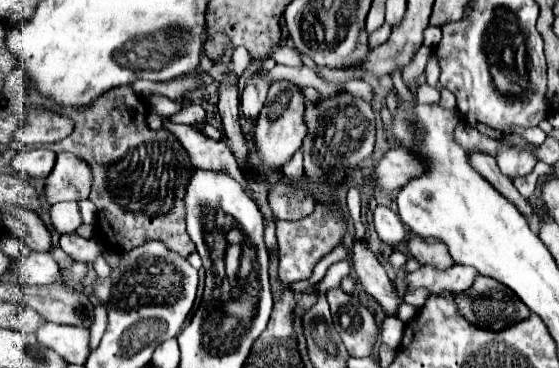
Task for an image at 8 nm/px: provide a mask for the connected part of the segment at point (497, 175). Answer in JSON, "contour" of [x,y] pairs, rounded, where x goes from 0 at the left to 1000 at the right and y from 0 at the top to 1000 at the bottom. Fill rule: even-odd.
{"contour":[[[844,408],[841,413],[841,446],[848,451],[848,462],[855,462],[891,522],[898,522],[902,538],[909,538],[941,592],[952,587],[952,565],[945,554],[945,543],[937,543],[927,516],[919,511],[916,489],[909,478],[902,478],[884,435],[880,418],[869,418],[869,413],[859,413],[859,408]]]}

